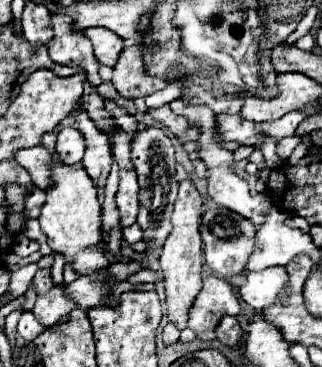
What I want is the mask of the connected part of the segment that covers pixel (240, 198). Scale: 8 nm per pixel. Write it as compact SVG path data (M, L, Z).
M184 98L172 100L170 108L172 108L174 114L188 118L190 126L200 128L200 136L198 136L198 140L194 144L196 144L196 150L200 154L200 160L204 162L204 166L208 170L208 196L216 204L220 204L220 206L224 206L224 208L252 220L256 226L260 226L264 222L264 216L266 216L272 200L270 198L252 198L250 190L248 190L248 184L234 172L234 168L232 168L234 154L230 150L222 148L222 138L218 134L218 124L216 124L216 114L206 104L192 104L192 102L186 102Z

